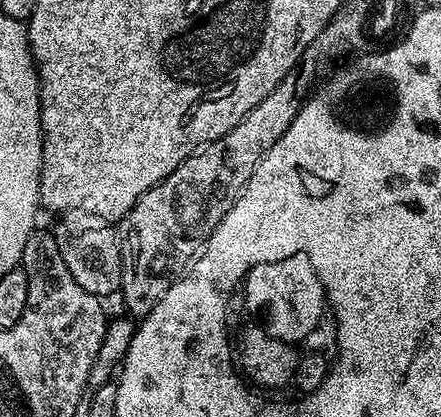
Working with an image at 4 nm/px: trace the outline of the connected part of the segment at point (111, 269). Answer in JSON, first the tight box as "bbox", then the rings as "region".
{"bbox":[51,210,121,300],"region":[[[71,210],[56,221],[51,233],[59,244],[59,256],[63,256],[67,272],[75,276],[75,284],[102,300],[108,299],[108,294],[116,295],[121,289],[121,241],[117,239],[117,230],[105,219],[83,210]]]}

